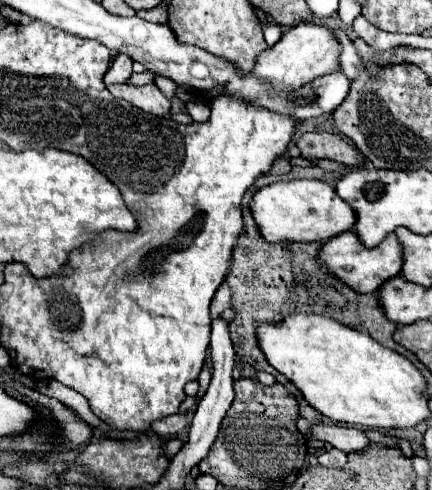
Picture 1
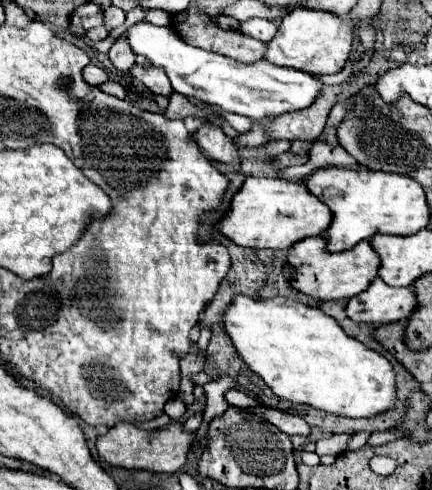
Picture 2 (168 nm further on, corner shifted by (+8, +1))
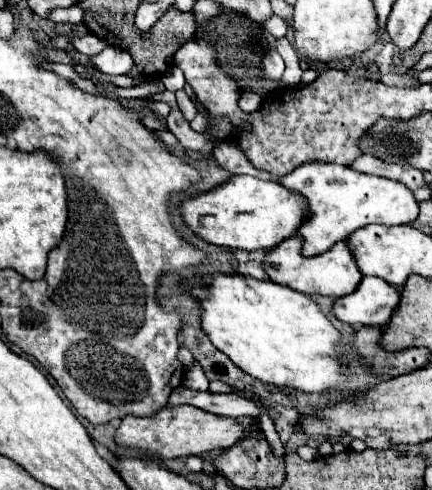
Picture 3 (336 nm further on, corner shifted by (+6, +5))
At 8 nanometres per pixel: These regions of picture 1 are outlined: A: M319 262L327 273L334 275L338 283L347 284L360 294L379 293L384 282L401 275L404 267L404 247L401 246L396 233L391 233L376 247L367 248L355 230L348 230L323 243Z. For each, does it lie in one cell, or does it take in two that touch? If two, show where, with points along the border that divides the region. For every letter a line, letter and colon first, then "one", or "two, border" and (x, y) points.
A: one

